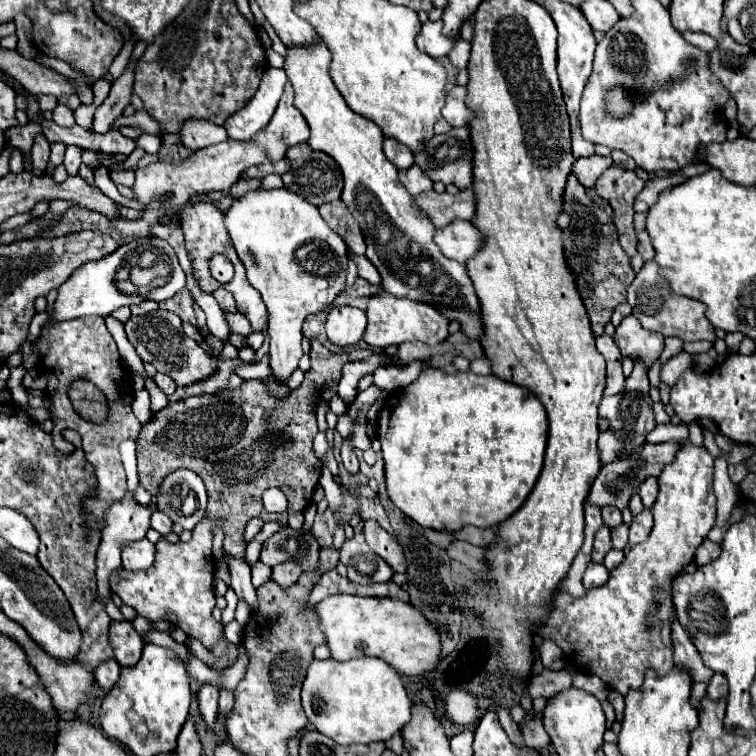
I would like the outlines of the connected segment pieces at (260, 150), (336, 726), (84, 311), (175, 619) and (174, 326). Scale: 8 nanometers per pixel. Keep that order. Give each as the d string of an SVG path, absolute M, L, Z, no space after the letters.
M286 84L286 90L284 90L284 94L278 102L278 108L276 108L272 120L252 140L232 140L232 138L228 138L226 142L196 150L194 154L190 154L178 166L164 164L164 162L154 162L146 168L136 168L136 172L134 172L136 182L134 182L132 190L136 192L138 202L144 204L148 210L160 210L162 208L164 214L172 212L172 210L180 210L192 194L204 194L208 190L228 192L230 186L234 182L238 182L238 178L242 176L242 172L246 168L262 164L266 158L276 162L276 160L284 158L284 154L290 146L308 142L308 136L310 136L308 124L306 124L304 116L300 114L300 110L294 108L292 98L294 98L292 96L292 86Z
M354 658L346 662L314 660L302 684L302 708L310 724L340 746L388 740L410 722L410 698L396 670L380 658Z
M154 236L150 238L140 238L140 240L134 240L126 246L120 246L116 252L108 254L106 258L98 260L98 262L86 262L84 266L80 266L80 270L76 270L68 282L64 282L64 286L58 288L58 298L54 302L54 308L52 308L52 314L48 318L48 324L52 322L62 322L62 320L72 320L72 318L80 318L80 316L90 316L90 314L96 314L96 316L108 316L110 312L118 310L120 306L132 306L132 304L138 304L142 302L142 296L134 294L134 296L126 296L118 290L116 286L116 272L120 266L124 266L126 258L130 254L138 254L138 252L144 252L144 250L152 250L156 254L164 254L166 256L166 264L170 266L170 278L168 282L162 286L162 288L154 288L150 290L144 300L166 300L166 298L172 298L176 292L180 292L186 284L186 278L184 278L184 272L176 260L176 252L172 250L172 246L168 242L162 242L162 240L156 240Z
M204 518L192 532L190 542L170 544L160 538L156 544L156 560L148 570L124 570L120 568L110 578L110 588L116 592L124 604L132 606L146 620L166 620L182 628L188 636L198 638L204 646L214 646L220 642L222 626L212 618L216 606L212 580L214 580L214 556L212 556L212 526L216 522Z
M158 308L144 316L130 316L124 322L124 330L130 344L136 348L138 356L142 358L142 362L150 362L158 372L168 372L168 376L172 376L176 386L190 386L202 382L212 374L216 374L218 370L218 358L214 354L208 354L194 340L190 340L182 332L180 318L168 310Z

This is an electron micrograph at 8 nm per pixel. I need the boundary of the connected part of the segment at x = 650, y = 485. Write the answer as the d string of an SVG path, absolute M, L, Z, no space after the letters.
M646 478L642 484L640 484L640 490L638 494L642 496L642 504L646 508L652 508L656 496L658 496L658 478Z

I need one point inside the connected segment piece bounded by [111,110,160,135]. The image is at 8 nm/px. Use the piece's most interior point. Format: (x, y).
(141, 119)

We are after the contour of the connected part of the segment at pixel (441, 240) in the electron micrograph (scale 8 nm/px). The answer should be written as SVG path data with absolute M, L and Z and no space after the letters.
M456 220L452 222L452 226L436 230L434 242L438 244L438 248L446 258L456 262L466 262L480 250L484 236L470 222Z

